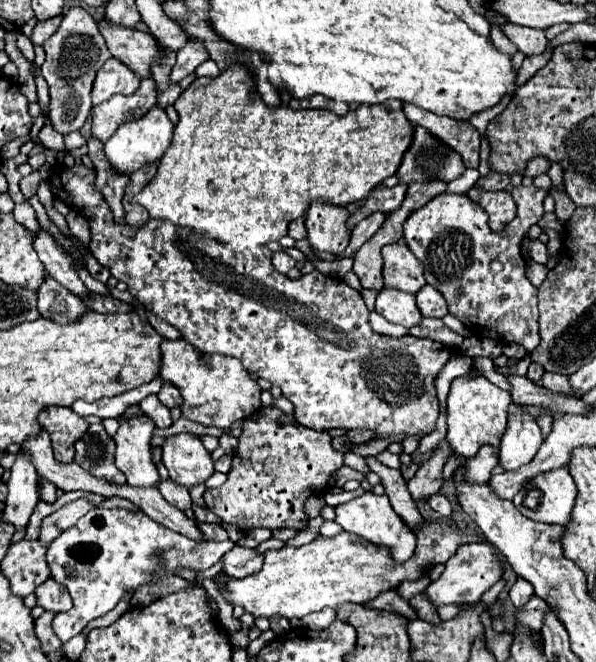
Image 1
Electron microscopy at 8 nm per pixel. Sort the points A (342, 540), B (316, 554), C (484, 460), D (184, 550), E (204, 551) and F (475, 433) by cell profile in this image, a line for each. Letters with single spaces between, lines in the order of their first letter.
A B
C
D E
F

